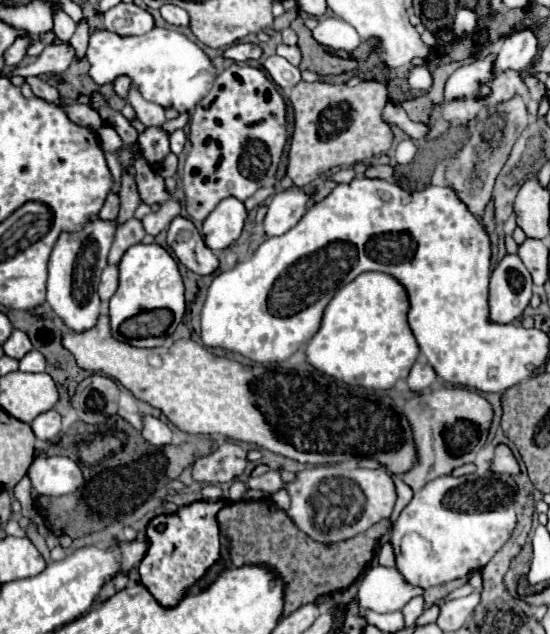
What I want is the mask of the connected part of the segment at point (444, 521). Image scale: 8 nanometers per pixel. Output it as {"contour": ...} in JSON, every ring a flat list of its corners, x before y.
{"contour":[[476,472,458,478,440,476,428,482,422,490,414,494,412,502,402,510,400,518,392,526,390,542,396,552,398,572,412,586,432,588,462,578,488,564,490,558,504,546,504,542,512,536,512,530,516,528,518,512,514,504,514,490,516,490,516,482,512,476,492,474,492,472,484,476,478,476]]}

